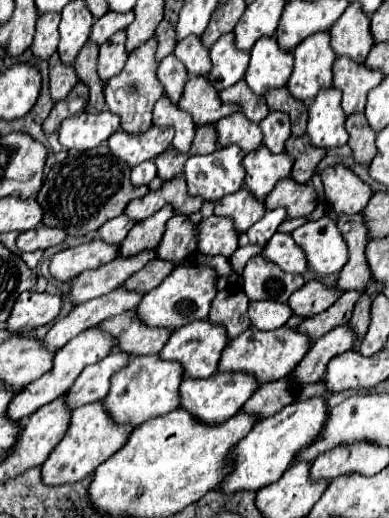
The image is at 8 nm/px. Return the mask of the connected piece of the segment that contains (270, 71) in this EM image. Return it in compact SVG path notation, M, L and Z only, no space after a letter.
M262 37L250 51L250 65L244 79L256 95L264 95L266 91L280 89L288 83L292 61L292 53L284 53L274 37Z

